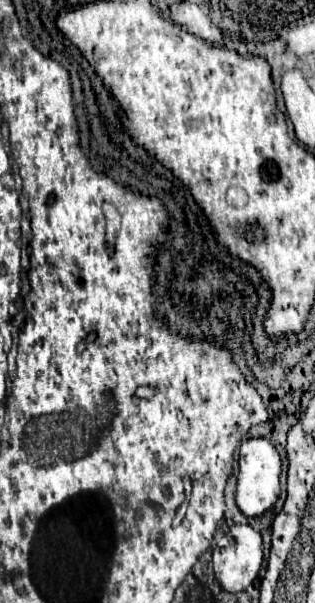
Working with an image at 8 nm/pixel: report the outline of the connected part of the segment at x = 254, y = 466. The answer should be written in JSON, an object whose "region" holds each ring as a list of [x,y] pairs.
{"region":[[[249,438],[241,442],[239,452],[239,480],[237,480],[237,506],[245,516],[261,516],[265,510],[269,510],[281,494],[281,456],[277,454],[275,446],[267,438]]]}

